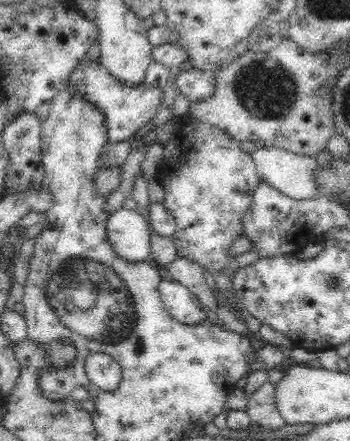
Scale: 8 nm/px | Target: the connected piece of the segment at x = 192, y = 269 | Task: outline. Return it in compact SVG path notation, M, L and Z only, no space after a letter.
M176 255L168 265L161 268L165 277L176 280L187 287L206 309L212 312L216 309L218 296L206 284L204 271L194 260Z

